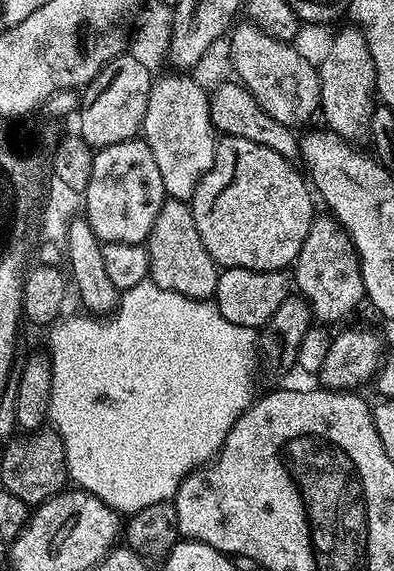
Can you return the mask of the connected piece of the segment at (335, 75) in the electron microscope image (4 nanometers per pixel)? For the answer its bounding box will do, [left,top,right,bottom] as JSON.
[317,28,377,144]

